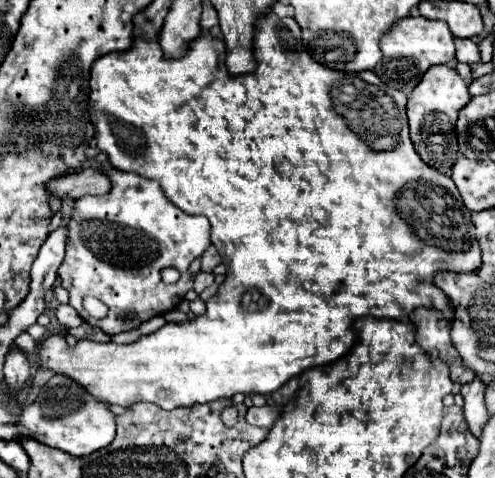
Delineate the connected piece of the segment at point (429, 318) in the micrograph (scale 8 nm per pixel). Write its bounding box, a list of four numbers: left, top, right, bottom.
[410,308,475,385]

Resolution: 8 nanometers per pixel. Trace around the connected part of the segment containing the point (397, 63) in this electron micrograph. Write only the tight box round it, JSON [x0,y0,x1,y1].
[374,18,454,94]

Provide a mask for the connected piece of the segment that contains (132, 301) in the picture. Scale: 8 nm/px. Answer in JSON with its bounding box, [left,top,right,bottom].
[58,168,210,336]

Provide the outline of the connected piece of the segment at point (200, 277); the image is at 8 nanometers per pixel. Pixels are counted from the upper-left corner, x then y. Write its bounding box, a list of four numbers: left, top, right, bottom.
[194,270,214,294]

